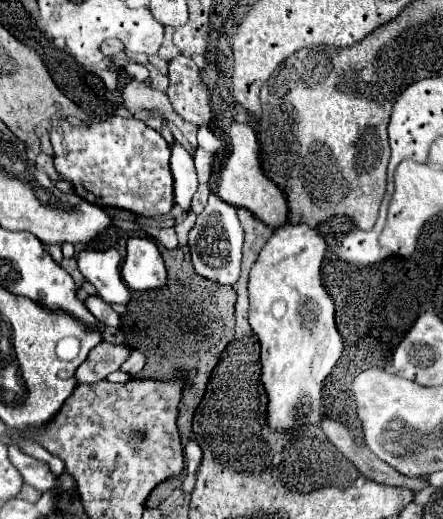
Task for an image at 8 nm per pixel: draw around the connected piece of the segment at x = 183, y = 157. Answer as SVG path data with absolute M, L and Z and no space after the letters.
M172 143L172 175L174 175L174 195L176 195L176 203L182 209L190 207L192 195L196 193L198 187L198 179L196 179L196 169L194 169L194 159L192 155L178 143Z

